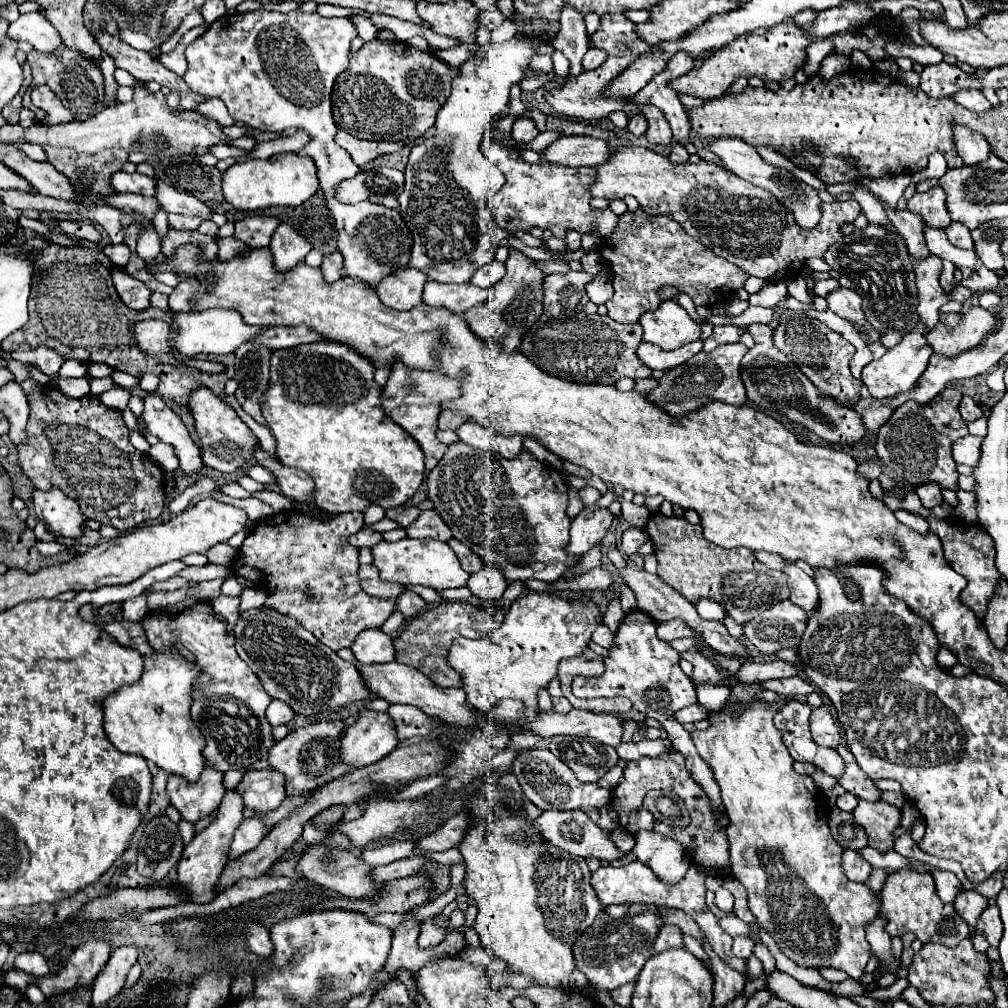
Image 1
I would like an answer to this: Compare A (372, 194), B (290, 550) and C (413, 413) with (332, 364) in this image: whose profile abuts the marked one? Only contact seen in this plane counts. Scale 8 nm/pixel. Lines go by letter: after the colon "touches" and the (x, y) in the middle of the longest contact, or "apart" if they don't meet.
A: apart
B: touches (345, 512)
C: touches (403, 429)

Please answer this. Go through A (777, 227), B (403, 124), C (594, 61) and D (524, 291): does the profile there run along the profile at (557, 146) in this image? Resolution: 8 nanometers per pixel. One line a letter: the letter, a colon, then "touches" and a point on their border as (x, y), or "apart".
A: touches (604, 161)
B: apart
C: apart
D: apart

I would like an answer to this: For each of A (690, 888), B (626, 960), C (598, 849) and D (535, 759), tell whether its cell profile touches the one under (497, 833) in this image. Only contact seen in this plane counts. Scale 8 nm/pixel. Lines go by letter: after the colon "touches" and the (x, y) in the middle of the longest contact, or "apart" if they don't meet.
A: touches (595, 891)
B: touches (575, 941)
C: touches (550, 843)
D: touches (523, 792)

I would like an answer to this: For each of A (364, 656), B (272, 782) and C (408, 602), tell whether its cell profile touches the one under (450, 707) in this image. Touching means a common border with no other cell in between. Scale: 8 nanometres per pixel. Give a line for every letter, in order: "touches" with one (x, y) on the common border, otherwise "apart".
A: touches (376, 663)
B: apart
C: apart

